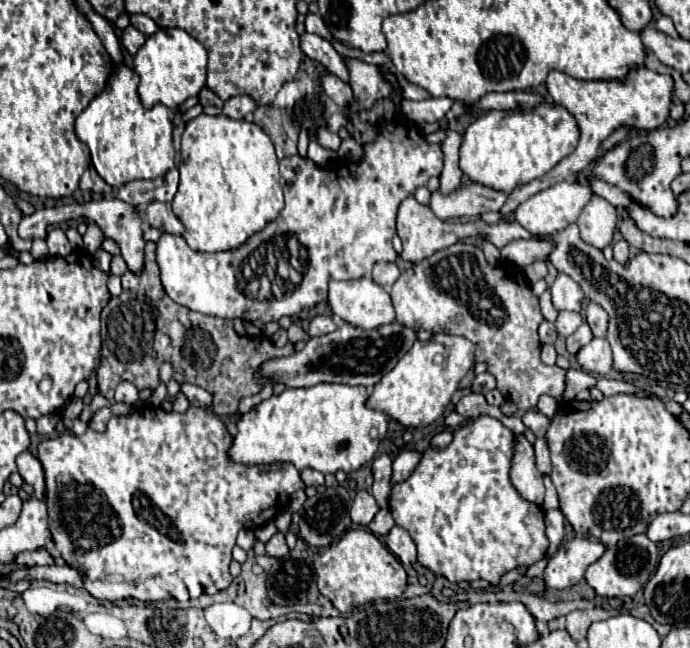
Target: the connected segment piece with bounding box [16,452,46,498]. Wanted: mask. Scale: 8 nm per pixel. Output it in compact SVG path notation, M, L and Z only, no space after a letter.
M22 452L16 458L16 464L18 464L18 474L22 476L22 480L26 484L34 486L34 496L44 498L46 484L44 484L44 470L40 466L40 460L36 456L32 456L30 452Z

